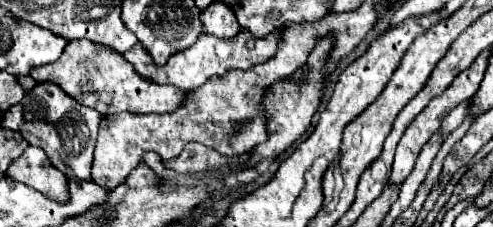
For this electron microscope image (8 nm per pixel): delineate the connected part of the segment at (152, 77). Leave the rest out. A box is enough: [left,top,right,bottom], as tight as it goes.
[123,28,283,92]

